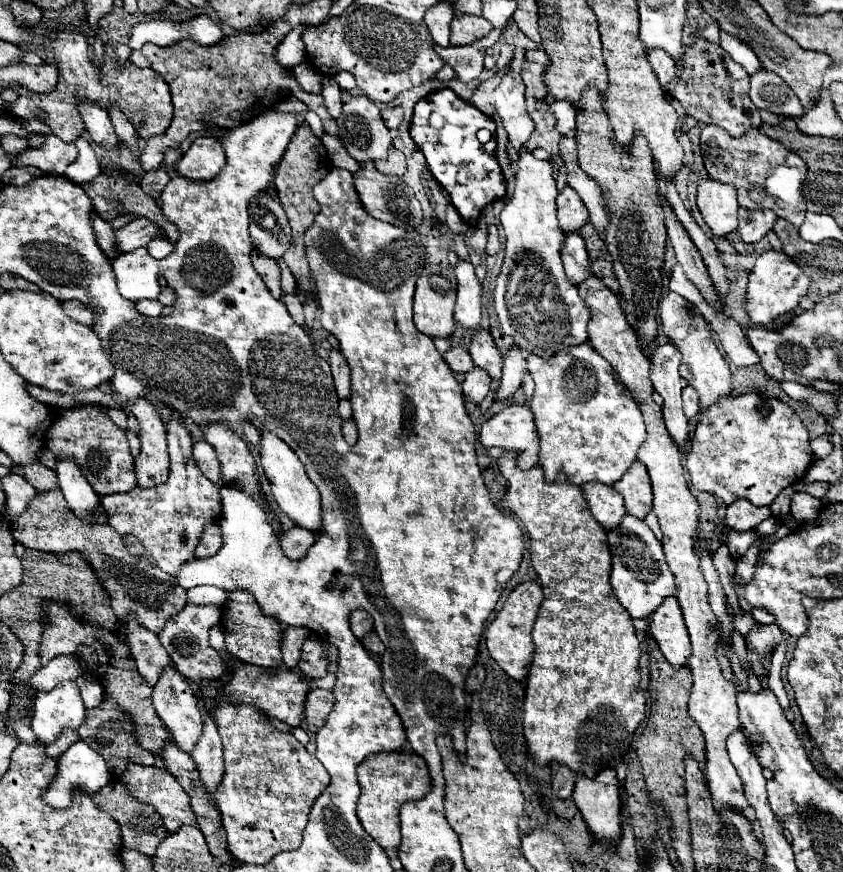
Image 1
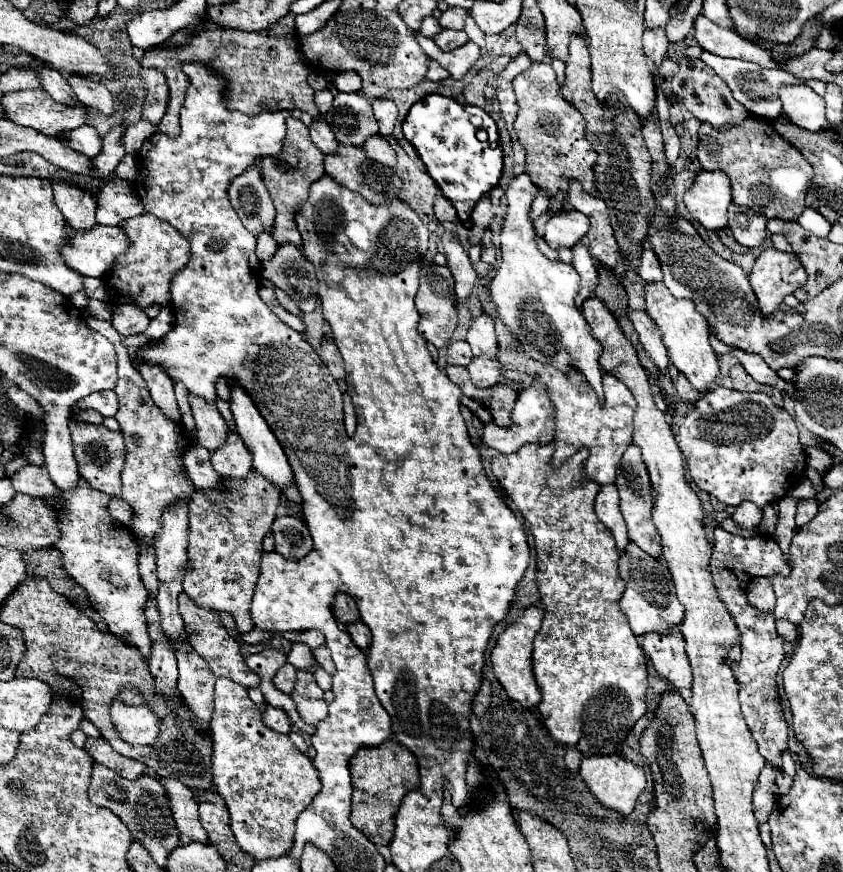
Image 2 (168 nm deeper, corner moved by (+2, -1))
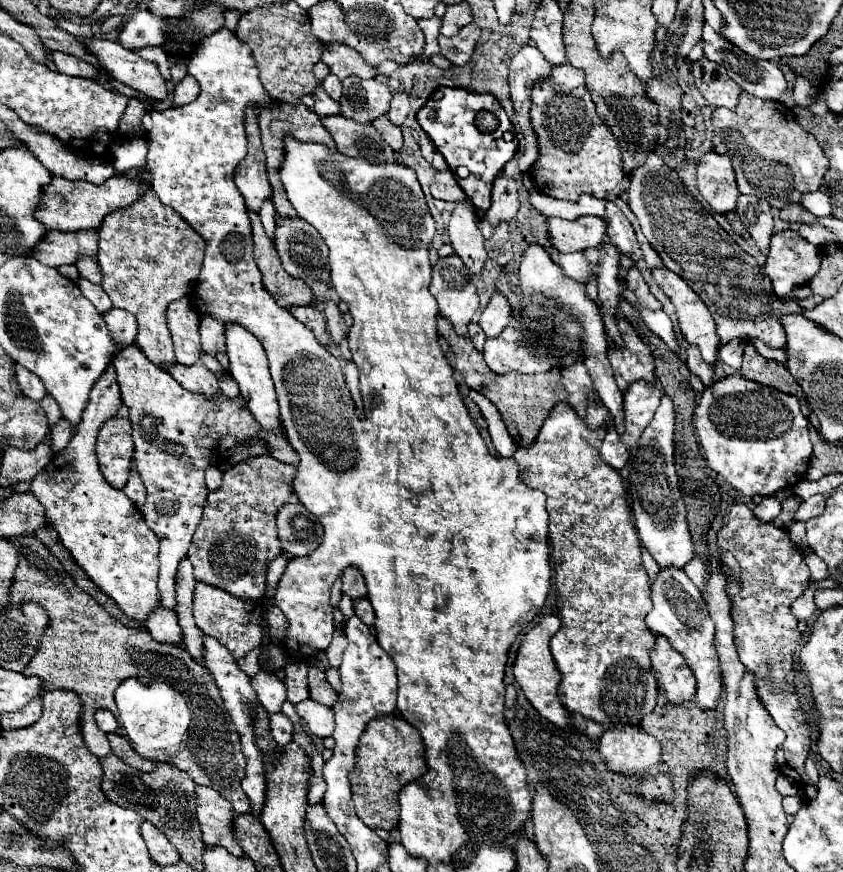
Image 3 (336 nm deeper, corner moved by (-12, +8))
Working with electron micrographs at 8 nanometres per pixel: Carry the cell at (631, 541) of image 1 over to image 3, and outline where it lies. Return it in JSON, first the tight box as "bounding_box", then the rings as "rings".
{"bounding_box":[645,570,723,710],"rings":[[[661,570],[661,576],[651,584],[653,610],[647,614],[645,624],[655,636],[665,636],[675,652],[679,652],[697,680],[695,702],[705,710],[715,710],[723,692],[723,678],[719,656],[715,650],[715,624],[709,618],[707,604],[695,584],[683,570]]]}

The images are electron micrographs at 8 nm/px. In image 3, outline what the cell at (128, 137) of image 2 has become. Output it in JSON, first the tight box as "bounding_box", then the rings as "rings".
{"bounding_box":[173,76,201,106],"rings":[[[185,76],[177,86],[175,86],[175,94],[173,94],[173,100],[177,106],[183,106],[183,104],[189,104],[191,100],[195,100],[199,96],[201,88],[199,88],[199,82],[193,78],[193,76]]]}

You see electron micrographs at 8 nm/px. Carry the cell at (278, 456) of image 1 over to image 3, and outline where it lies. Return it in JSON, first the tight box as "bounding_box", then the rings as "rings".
{"bounding_box":[225,322,281,430],"rings":[[[229,322],[229,324],[225,324],[225,346],[227,346],[227,358],[229,358],[229,372],[237,380],[237,384],[241,388],[241,396],[247,400],[247,404],[249,404],[251,412],[255,414],[257,422],[263,428],[277,430],[281,426],[279,406],[277,406],[271,376],[269,376],[267,356],[265,356],[265,350],[263,350],[261,342],[251,332],[247,332],[241,324]]]}

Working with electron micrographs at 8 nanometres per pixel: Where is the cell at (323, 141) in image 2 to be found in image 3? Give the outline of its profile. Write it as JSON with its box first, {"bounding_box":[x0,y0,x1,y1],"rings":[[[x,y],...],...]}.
{"bounding_box":[313,86,339,116],"rings":[[[317,86],[315,90],[317,90],[317,92],[313,94],[315,114],[317,114],[317,116],[335,116],[335,114],[339,114],[339,104],[337,104],[335,100],[331,100],[321,86]]]}

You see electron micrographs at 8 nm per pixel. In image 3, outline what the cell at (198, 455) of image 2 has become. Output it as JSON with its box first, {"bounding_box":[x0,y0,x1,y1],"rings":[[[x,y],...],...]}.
{"bounding_box":[205,466,221,492],"rings":[[[211,466],[209,470],[207,470],[207,474],[205,474],[205,484],[207,484],[207,490],[209,492],[213,492],[213,490],[217,490],[219,486],[221,486],[221,470],[217,468],[217,466]]]}

